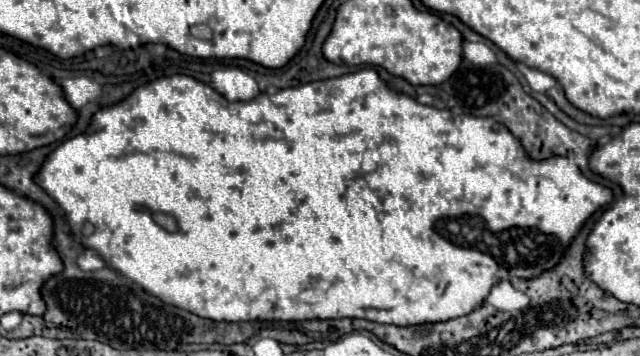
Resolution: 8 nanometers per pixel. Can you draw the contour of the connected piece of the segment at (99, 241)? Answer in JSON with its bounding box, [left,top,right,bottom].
[36,69,614,327]

